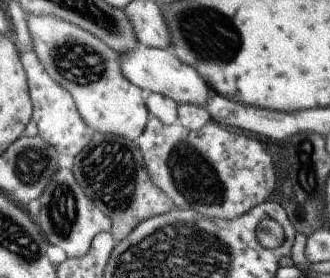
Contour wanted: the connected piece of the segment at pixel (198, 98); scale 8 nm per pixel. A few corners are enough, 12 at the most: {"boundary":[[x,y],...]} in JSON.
{"boundary":[[167,50],[117,53],[124,76],[176,104],[215,95],[196,69]]}

